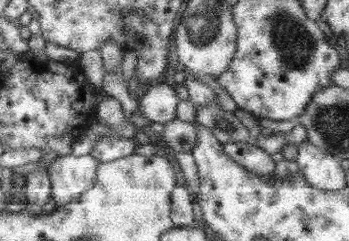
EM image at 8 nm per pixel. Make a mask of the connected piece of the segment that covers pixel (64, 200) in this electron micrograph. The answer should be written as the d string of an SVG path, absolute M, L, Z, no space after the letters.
M91 154L58 156L48 170L56 206L65 206L87 190L93 189L97 183L99 166L102 164Z

